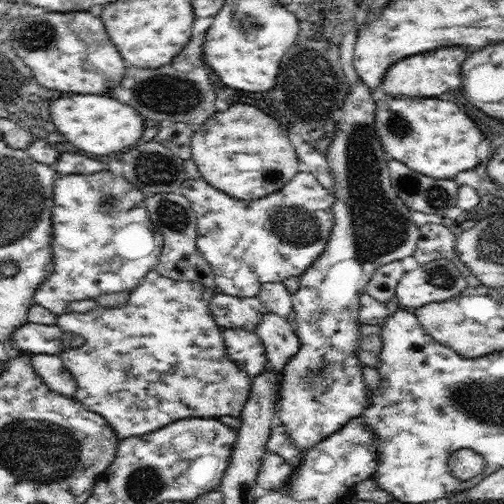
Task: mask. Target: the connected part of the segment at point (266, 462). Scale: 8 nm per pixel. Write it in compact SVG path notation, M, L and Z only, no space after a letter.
M266 451L260 470L257 474L257 484L265 491L281 490L289 484L289 478L294 468L278 454Z

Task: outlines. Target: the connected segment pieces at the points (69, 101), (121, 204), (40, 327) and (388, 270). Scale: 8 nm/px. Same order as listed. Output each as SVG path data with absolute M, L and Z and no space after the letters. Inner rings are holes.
M74 94L66 98L58 98L50 104L50 118L56 124L58 132L76 148L96 154L96 156L106 156L112 152L120 152L132 144L141 141L144 136L143 116L138 116L134 108L128 104L122 104L114 98L108 96L98 96L98 94Z
M116 168L116 172L94 174L68 174L58 176L54 182L52 205L52 232L54 268L34 293L34 302L55 315L67 312L70 302L90 300L111 292L134 291L151 270L156 270L163 236L149 218L145 194L130 183Z
M26 323L13 334L13 344L25 352L59 355L66 345L62 345L64 331L56 324Z
M401 260L379 266L365 287L365 294L380 302L388 302L396 295L396 288L406 271Z

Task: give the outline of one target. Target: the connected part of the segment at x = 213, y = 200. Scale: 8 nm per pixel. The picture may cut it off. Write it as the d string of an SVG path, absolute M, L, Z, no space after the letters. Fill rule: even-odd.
M303 168L283 189L253 201L232 198L220 189L208 185L201 177L196 180L187 179L179 192L186 197L196 214L196 246L198 252L210 263L217 292L238 298L257 297L260 288L268 282L284 282L291 277L302 276L322 254L334 227L335 193L326 190L314 174Z

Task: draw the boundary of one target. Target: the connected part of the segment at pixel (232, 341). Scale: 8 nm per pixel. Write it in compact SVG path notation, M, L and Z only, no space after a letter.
M224 326L221 329L227 356L236 362L239 369L246 371L251 380L262 374L263 370L269 370L266 349L256 331L233 326Z

